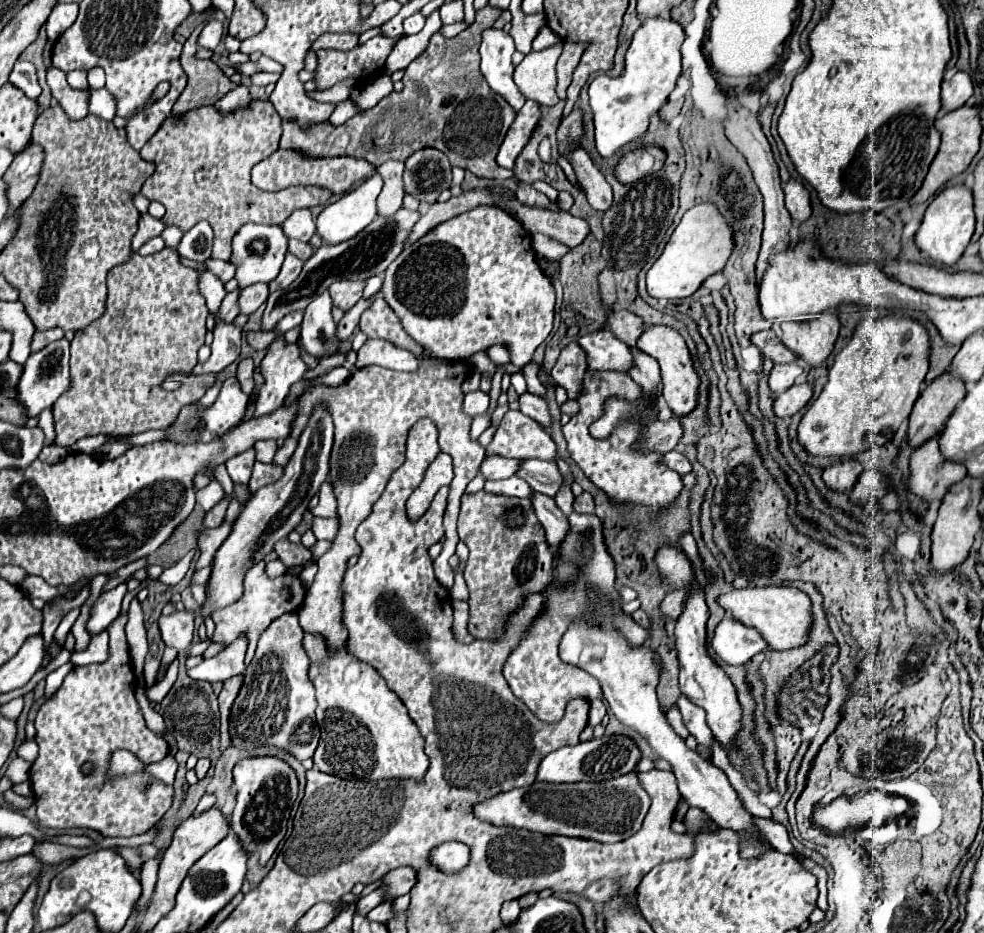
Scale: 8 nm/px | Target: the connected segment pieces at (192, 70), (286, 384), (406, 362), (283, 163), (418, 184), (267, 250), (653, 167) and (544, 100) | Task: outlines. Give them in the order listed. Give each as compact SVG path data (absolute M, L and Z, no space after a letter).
M207 20L197 26L188 37L188 41L184 43L180 61L188 75L188 85L172 107L174 117L182 117L186 111L198 109L202 105L214 105L220 97L224 97L228 91L236 87L236 83L232 83L214 61L196 59L196 51L198 51L196 41L206 23Z
M278 335L276 341L270 345L260 369L266 383L260 387L260 395L252 417L270 415L276 409L280 409L284 397L288 395L290 385L304 377L308 365L300 359L300 351L296 343L288 345L284 343L284 337Z
M368 339L358 349L358 359L356 359L354 367L360 369L366 365L375 364L396 371L416 371L418 369L418 359L408 349L396 347L390 341Z
M278 149L268 159L260 161L258 167L252 169L252 183L266 191L280 191L290 185L322 185L328 187L332 193L346 193L366 177L374 173L374 167L370 167L364 159L354 157L326 157L326 159L302 159L304 155L298 151L286 151Z
M430 147L416 151L406 161L404 185L406 193L414 195L422 203L430 205L436 197L450 187L452 173L450 161L442 151L434 151Z
M244 225L236 235L232 243L232 263L236 267L236 277L240 287L248 287L254 283L270 283L280 273L280 265L284 261L284 255L288 251L288 237L280 227L268 227L268 225Z
M656 145L638 147L638 149L622 155L618 165L614 167L614 177L620 183L634 183L634 181L658 171L664 165L664 161L666 161L664 149L660 149Z
M558 43L550 49L538 51L538 53L532 51L522 59L520 65L516 65L514 83L520 87L520 91L524 93L526 99L534 99L540 105L548 105L548 107L554 107L560 101L556 95L556 59L560 57L560 53L562 53L562 43Z

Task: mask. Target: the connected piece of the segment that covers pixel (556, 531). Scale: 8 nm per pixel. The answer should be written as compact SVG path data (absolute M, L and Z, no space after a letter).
M534 493L532 505L538 515L538 521L546 531L546 543L550 545L552 551L558 551L558 545L562 543L562 539L566 539L570 529L566 515L556 507L552 497L546 497L542 493Z

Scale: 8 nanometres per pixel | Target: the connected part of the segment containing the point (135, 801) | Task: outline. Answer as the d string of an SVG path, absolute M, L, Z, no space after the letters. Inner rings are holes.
M126 613L126 619L116 619L110 627L108 627L108 635L110 635L110 659L106 661L106 663L102 663L102 665L88 665L88 667L74 667L68 675L66 675L66 679L64 679L64 683L62 683L62 687L60 687L60 691L54 695L54 699L46 699L46 703L40 707L40 711L38 711L38 715L36 715L36 743L38 743L38 747L40 747L40 755L38 755L38 759L34 761L34 765L32 765L32 769L30 769L30 781L32 781L32 791L34 791L34 799L36 799L36 807L38 807L38 823L40 823L40 827L50 827L50 829L72 829L72 827L88 827L88 829L94 829L94 831L98 831L98 833L102 833L104 837L132 837L132 835L142 835L142 833L146 833L148 829L152 829L160 819L162 819L162 815L170 809L170 805L172 805L172 801L174 801L174 787L172 785L166 785L166 783L160 783L160 779L154 779L152 775L148 775L148 773L134 773L134 775L120 775L120 777L108 777L108 767L110 767L110 757L112 757L112 753L116 751L116 749L126 749L126 751L130 751L132 755L136 755L144 765L150 765L150 763L154 763L154 761L162 761L166 755L168 755L168 743L162 739L162 737L158 737L156 733L152 733L148 727L146 727L146 721L144 721L144 715L142 715L142 711L140 711L140 707L138 707L138 701L136 701L136 697L134 697L134 691L136 691L136 675L134 675L134 671L132 671L132 667L130 667L130 655L128 655L128 643L126 643L126 633L124 633L124 623L128 621L128 613ZM86 761L94 761L94 765L96 765L96 769L94 769L94 773L92 775L82 775L82 771L80 771L80 767L82 767L82 763L86 763Z

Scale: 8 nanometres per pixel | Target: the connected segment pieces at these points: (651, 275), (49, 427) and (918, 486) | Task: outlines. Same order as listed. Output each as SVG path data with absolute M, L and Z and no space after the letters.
M700 203L692 207L690 211L686 211L680 225L672 233L660 259L650 267L646 275L648 293L654 299L690 297L706 277L724 269L732 249L734 249L734 231L728 227L718 207L714 207L714 203Z
M45 409L39 415L38 427L46 435L46 445L54 445L54 420L52 409Z
M938 437L928 439L926 443L922 443L922 447L918 447L910 459L910 491L914 495L924 497L928 503L930 501L942 501L942 497L946 495L948 487L958 483L960 479L966 477L966 467L956 463L956 461L948 461L942 457L940 453L940 445L938 445Z

